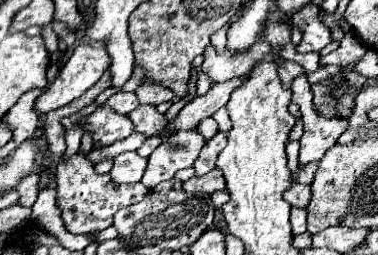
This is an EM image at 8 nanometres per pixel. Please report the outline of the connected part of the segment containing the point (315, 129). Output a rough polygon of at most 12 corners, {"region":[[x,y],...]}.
{"region":[[306,75],[292,82],[304,134],[300,166],[320,160],[348,128],[348,118],[314,110]]}

